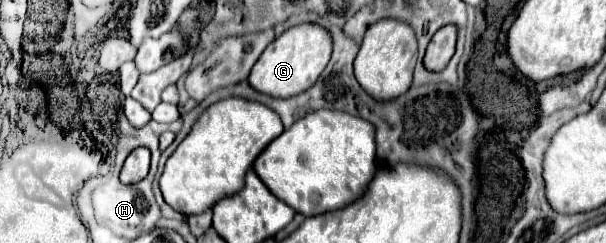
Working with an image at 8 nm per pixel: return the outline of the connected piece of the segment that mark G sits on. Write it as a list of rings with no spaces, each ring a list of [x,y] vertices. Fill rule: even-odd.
[[[312,22],[296,24],[288,28],[282,36],[278,36],[272,44],[268,44],[268,48],[262,52],[262,56],[254,64],[248,76],[248,82],[258,92],[264,92],[270,96],[280,96],[280,98],[294,96],[304,92],[318,80],[330,56],[332,56],[332,36],[326,28]]]

